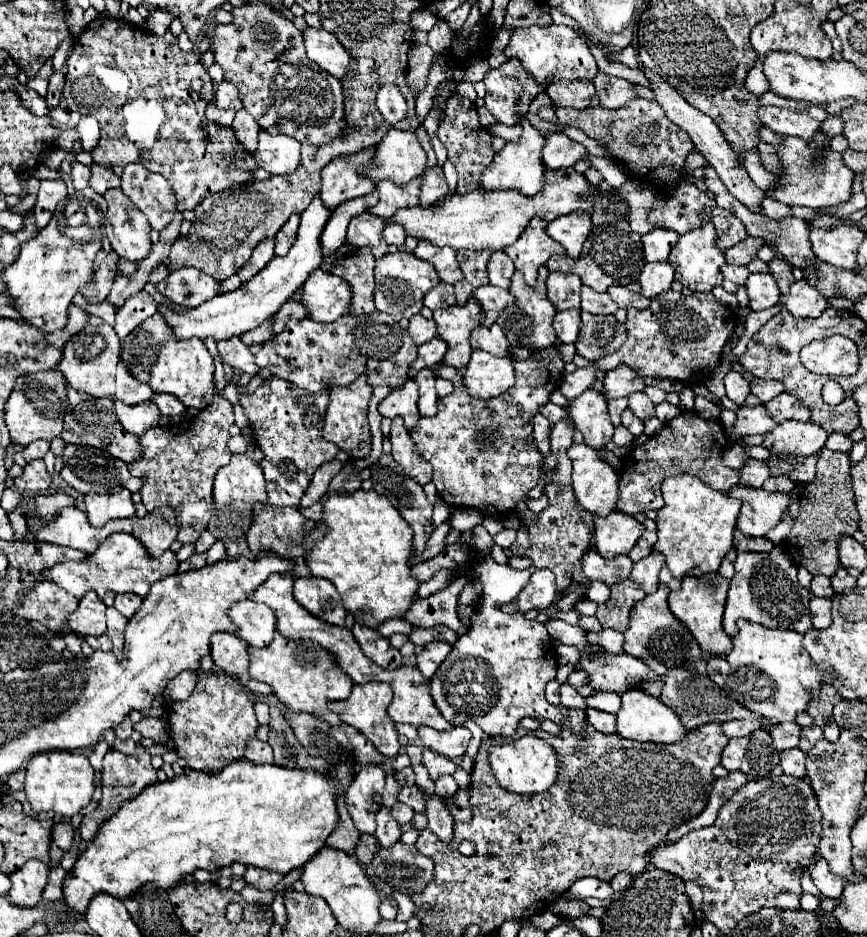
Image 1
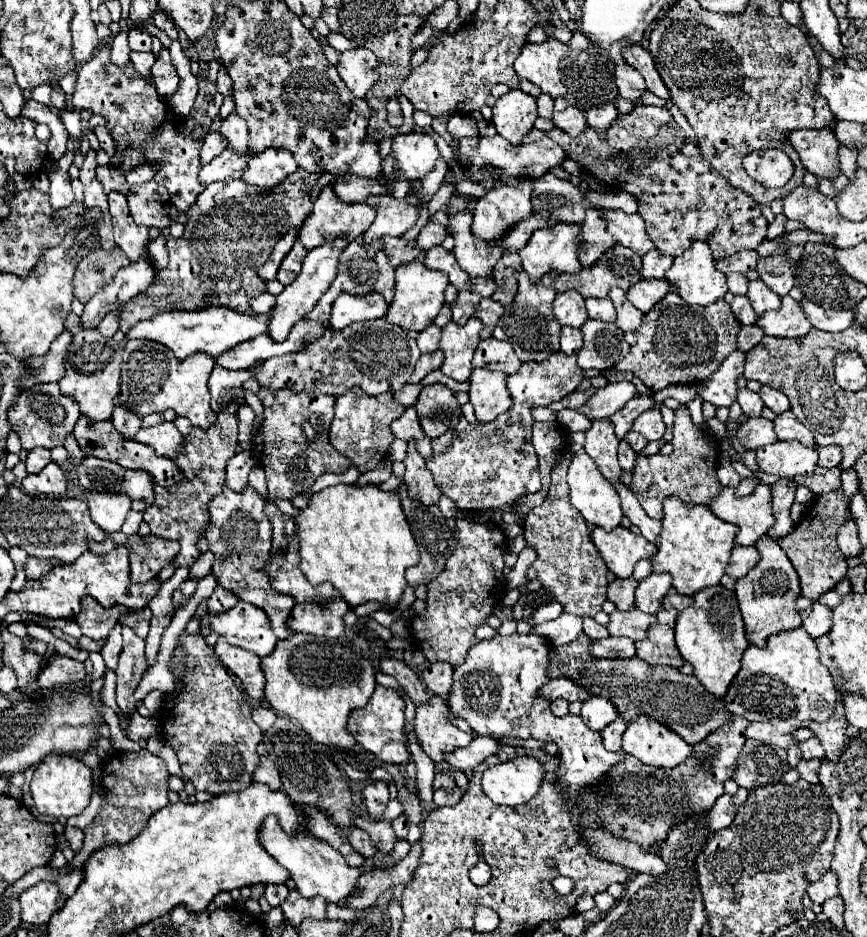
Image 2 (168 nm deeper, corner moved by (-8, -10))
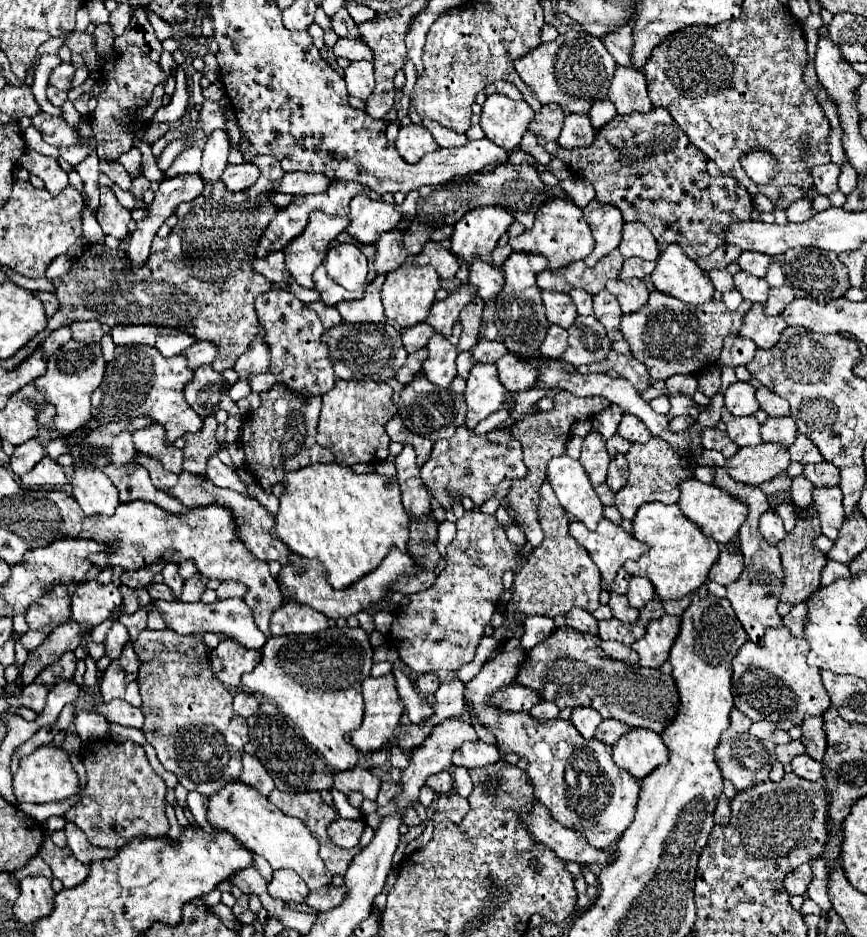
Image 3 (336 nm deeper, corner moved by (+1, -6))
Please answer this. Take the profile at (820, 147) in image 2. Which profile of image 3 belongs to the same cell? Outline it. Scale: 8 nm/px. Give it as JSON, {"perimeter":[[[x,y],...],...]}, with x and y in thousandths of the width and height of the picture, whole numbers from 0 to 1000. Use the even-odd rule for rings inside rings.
{"perimeter":[[[948,175],[937,179],[937,190],[939,190],[939,201],[946,207],[957,207],[967,203],[967,188],[969,188],[969,177],[964,175]]]}

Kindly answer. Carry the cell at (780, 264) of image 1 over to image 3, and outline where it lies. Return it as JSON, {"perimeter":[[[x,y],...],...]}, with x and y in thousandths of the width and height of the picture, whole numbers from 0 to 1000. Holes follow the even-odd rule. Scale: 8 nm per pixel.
{"perimeter":[[[856,269],[854,275],[851,275],[851,282],[854,282],[854,286],[858,290],[870,292],[874,297],[881,297],[884,295],[884,286],[888,282],[888,273],[877,271],[877,269]]]}

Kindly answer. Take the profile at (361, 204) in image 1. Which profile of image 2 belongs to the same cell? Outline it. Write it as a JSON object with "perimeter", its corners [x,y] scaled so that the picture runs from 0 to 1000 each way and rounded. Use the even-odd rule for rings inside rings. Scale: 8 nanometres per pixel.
{"perimeter":[[[393,252],[393,256],[384,256],[384,260],[373,260],[370,265],[361,265],[361,269],[354,269],[354,273],[349,277],[347,295],[343,295],[343,299],[338,303],[329,305],[329,309],[319,316],[319,329],[317,329],[313,344],[310,344],[310,359],[315,363],[319,363],[319,365],[329,363],[333,352],[338,350],[338,346],[345,344],[352,335],[356,335],[361,331],[366,320],[377,312],[377,307],[386,299],[393,269],[400,263],[403,263],[403,256],[398,256],[398,252]]]}

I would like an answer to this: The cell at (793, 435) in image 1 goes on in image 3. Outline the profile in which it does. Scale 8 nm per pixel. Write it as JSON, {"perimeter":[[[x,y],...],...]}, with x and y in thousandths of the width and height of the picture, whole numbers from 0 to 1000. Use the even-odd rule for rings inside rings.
{"perimeter":[[[874,474],[854,478],[844,489],[837,491],[837,504],[844,508],[844,512],[865,519],[877,519],[879,514],[890,512],[909,497],[909,478],[902,474]]]}

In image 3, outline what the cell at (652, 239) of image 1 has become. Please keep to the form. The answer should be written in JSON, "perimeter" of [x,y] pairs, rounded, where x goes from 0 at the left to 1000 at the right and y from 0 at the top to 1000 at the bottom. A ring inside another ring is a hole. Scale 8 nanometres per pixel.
{"perimeter":[[[722,275],[713,297],[717,297],[717,299],[724,299],[724,297],[745,297],[745,295],[752,292],[752,288],[754,288],[754,280],[745,280],[740,275]]]}

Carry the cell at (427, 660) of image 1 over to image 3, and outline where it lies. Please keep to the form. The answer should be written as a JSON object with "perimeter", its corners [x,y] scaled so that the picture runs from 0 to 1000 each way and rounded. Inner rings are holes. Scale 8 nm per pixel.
{"perimeter":[[[487,719],[482,724],[482,734],[489,743],[496,743],[496,741],[503,741],[503,736],[507,734],[507,726],[503,724],[503,719]]]}

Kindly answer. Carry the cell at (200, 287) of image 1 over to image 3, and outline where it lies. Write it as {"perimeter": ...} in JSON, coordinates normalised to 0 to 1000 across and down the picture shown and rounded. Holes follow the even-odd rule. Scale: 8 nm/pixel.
{"perimeter":[[[321,307],[300,314],[293,327],[304,359],[311,359],[304,363],[311,371],[311,397],[316,401],[323,401],[321,408],[330,410],[330,414],[344,423],[371,423],[383,416],[388,401],[383,395],[378,369],[374,369],[369,363],[374,348],[367,335],[332,309]]]}

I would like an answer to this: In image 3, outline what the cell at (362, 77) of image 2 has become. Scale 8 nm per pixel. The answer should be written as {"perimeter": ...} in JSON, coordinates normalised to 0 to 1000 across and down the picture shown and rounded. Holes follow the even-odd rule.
{"perimeter":[[[406,66],[399,73],[401,98],[415,107],[424,107],[431,94],[431,70],[427,66]]]}

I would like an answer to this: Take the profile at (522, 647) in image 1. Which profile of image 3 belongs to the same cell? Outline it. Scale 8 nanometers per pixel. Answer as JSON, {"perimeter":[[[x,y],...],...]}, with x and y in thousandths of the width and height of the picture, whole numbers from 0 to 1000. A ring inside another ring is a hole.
{"perimeter":[[[595,683],[581,685],[581,689],[558,707],[554,719],[537,730],[537,749],[542,749],[554,773],[572,785],[579,805],[597,805],[609,811],[607,828],[614,835],[616,850],[634,864],[634,871],[653,884],[674,890],[685,905],[704,907],[731,875],[738,837],[708,815],[706,796],[685,788],[674,790],[657,768],[618,768],[607,760],[579,760],[561,751],[567,739],[593,728],[604,702],[607,698],[597,692]],[[657,815],[662,818],[662,832],[653,832]]]}

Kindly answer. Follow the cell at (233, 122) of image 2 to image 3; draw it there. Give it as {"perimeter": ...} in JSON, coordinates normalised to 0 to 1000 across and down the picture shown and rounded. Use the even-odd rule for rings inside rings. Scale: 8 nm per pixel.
{"perimeter":[[[247,141],[235,160],[233,160],[233,179],[231,179],[231,190],[235,194],[249,194],[258,179],[263,177],[263,145],[258,141]]]}

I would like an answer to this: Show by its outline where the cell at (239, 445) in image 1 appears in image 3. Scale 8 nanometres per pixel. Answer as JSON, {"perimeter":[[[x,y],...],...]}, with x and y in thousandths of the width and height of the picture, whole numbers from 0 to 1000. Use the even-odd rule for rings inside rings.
{"perimeter":[[[245,487],[245,489],[240,491],[238,502],[235,502],[235,506],[231,506],[231,510],[240,512],[240,514],[245,514],[245,517],[249,517],[249,519],[265,521],[265,523],[272,523],[272,525],[277,525],[277,527],[284,527],[284,519],[281,519],[279,512],[275,510],[272,502],[258,497],[251,487]]]}

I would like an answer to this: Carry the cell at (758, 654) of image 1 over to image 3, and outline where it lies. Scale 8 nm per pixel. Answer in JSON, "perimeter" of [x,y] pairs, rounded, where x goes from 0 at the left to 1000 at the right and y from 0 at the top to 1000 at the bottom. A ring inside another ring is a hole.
{"perimeter":[[[904,668],[886,670],[881,689],[867,687],[863,683],[847,702],[847,753],[867,771],[884,768],[900,779],[911,779],[918,773],[923,775],[932,762],[950,762],[957,753],[957,743],[946,728],[946,715],[930,709],[930,696],[932,685],[927,681],[913,679]]]}

